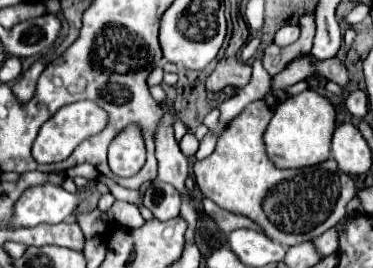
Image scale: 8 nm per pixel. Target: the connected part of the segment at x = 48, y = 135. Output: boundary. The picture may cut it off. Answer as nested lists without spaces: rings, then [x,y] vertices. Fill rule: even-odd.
[[[78,101],[78,103],[66,105],[40,129],[34,141],[32,155],[38,163],[60,163],[68,159],[68,155],[76,149],[76,145],[80,145],[90,135],[96,135],[98,131],[102,131],[107,121],[107,113],[101,107],[96,107],[92,101]]]

